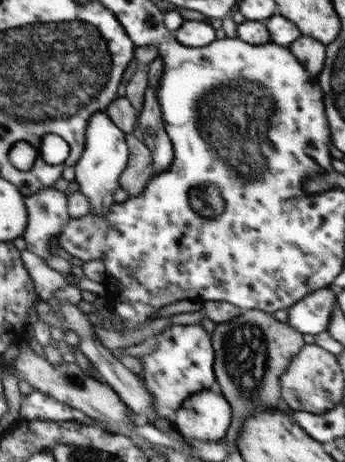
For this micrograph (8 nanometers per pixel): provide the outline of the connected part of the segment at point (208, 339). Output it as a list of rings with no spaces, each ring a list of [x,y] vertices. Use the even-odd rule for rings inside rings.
[[[172,324],[158,335],[159,349],[138,358],[143,364],[143,373],[138,375],[146,389],[154,396],[156,411],[161,418],[174,418],[185,399],[199,391],[215,386],[212,335],[201,324]]]

